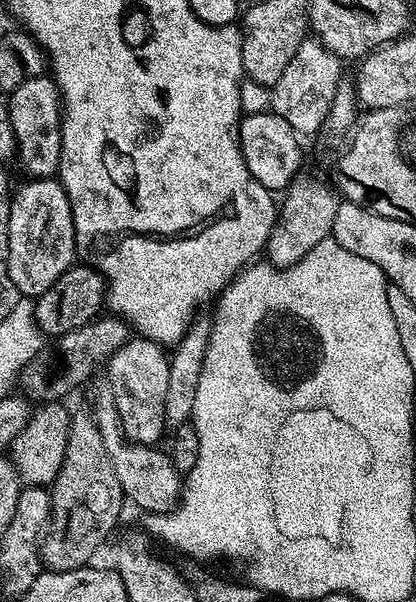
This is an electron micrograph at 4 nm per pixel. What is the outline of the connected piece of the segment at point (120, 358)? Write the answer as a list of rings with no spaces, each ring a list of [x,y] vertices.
[[[136,335],[118,347],[106,362],[106,379],[110,387],[114,387],[114,403],[118,403],[124,433],[139,445],[155,446],[163,433],[165,436],[166,386],[170,376],[168,358],[165,346]]]

